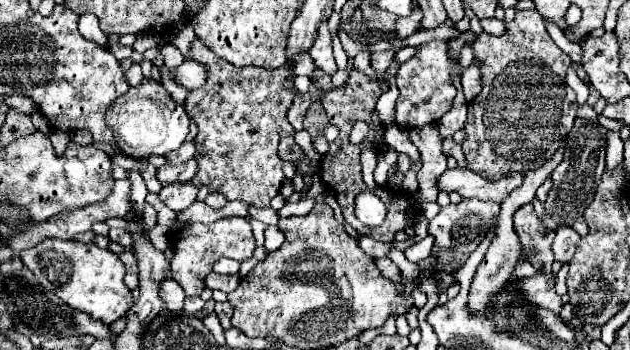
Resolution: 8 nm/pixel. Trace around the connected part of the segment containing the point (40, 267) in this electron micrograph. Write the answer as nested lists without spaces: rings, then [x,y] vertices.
[[[46,239],[36,247],[22,251],[20,259],[36,275],[38,283],[56,293],[64,303],[106,325],[120,319],[132,307],[130,289],[124,285],[124,265],[118,255],[108,249],[100,249],[94,243]]]

